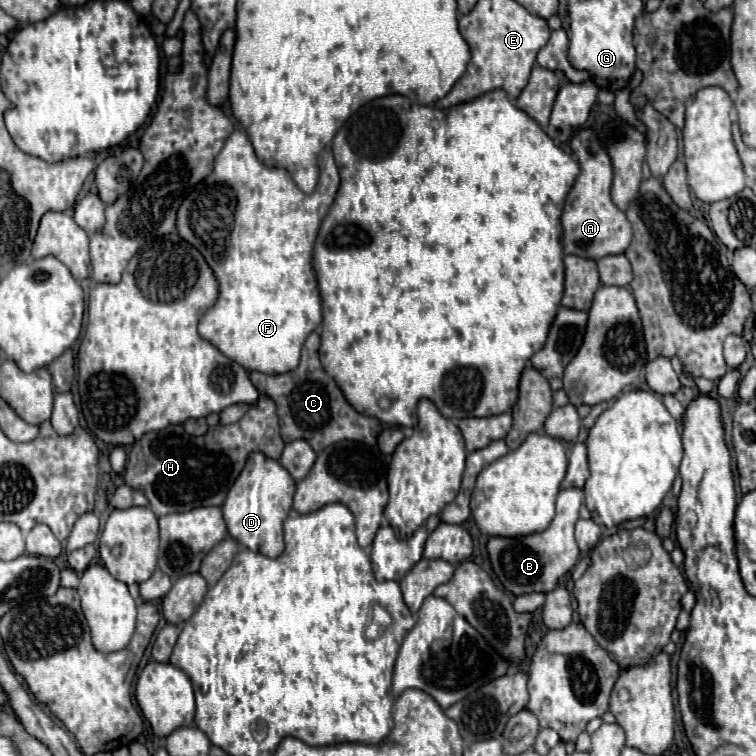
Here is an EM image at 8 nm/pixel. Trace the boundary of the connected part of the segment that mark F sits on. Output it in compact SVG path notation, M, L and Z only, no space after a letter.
M236 130L228 136L222 152L216 156L214 160L214 170L208 178L204 178L200 184L196 184L196 188L182 200L180 208L178 208L178 216L176 216L176 228L178 228L178 234L190 242L208 262L208 266L212 268L218 284L220 284L220 290L218 290L218 300L216 304L206 310L206 314L202 316L200 324L198 324L198 334L208 340L210 344L214 344L224 356L232 358L234 362L238 362L244 370L248 372L262 372L262 374L286 374L290 370L294 370L298 366L298 360L300 360L300 348L304 344L304 340L308 338L310 332L316 330L316 326L320 326L322 322L322 308L320 308L320 294L318 294L318 286L316 286L316 278L314 278L314 272L312 272L312 246L314 246L314 240L316 240L316 234L318 234L318 228L320 228L320 222L322 218L326 216L334 196L336 196L336 190L340 186L340 176L338 176L338 168L334 164L334 158L332 158L332 150L330 146L326 146L322 152L320 152L320 182L314 190L314 194L304 194L296 184L294 180L288 176L286 170L282 168L268 168L264 166L256 154L254 154L254 148L246 136L244 130Z

